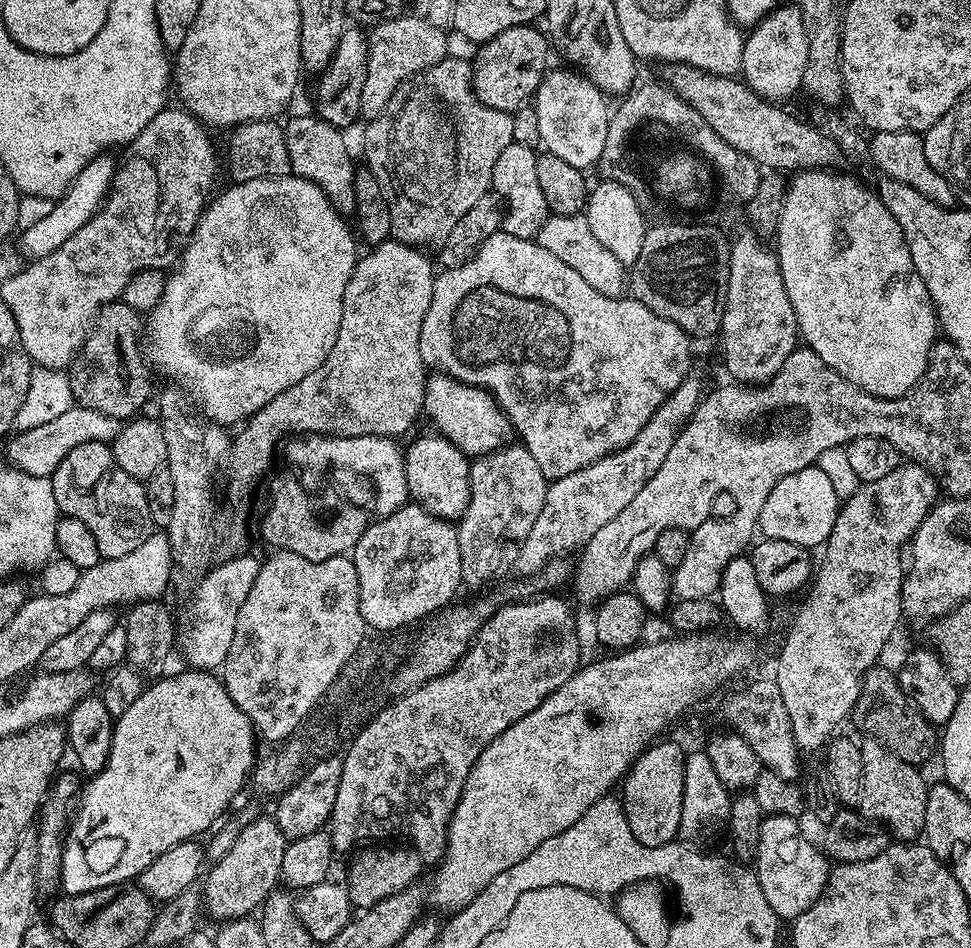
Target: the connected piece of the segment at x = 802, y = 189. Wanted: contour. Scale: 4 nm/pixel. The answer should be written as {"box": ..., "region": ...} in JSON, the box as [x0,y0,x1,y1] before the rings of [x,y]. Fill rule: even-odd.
{"box":[774,168,938,400],"region":[[[810,168],[800,170],[787,185],[782,202],[780,217],[776,223],[774,233],[774,251],[780,257],[780,269],[782,270],[782,282],[786,286],[786,294],[790,298],[790,306],[794,306],[796,326],[803,343],[835,370],[837,377],[849,380],[854,386],[858,386],[871,396],[893,400],[899,396],[905,396],[915,384],[920,381],[922,374],[928,365],[928,359],[932,353],[932,346],[938,340],[938,321],[936,319],[936,307],[932,305],[930,294],[926,290],[926,282],[918,278],[918,270],[914,270],[914,262],[910,258],[910,250],[906,246],[906,238],[894,222],[894,214],[886,210],[886,206],[880,201],[871,187],[859,184],[852,176],[843,176],[840,170],[825,170],[822,168]]]}

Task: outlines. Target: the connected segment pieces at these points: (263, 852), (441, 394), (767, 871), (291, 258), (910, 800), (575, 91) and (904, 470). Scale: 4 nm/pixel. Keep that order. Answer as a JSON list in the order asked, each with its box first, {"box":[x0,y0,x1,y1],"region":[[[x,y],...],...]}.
[{"box":[202,818,289,922],"region":[[[258,818],[250,822],[234,838],[234,846],[226,853],[226,858],[215,861],[212,870],[207,871],[202,882],[202,908],[216,919],[216,922],[241,920],[253,915],[252,911],[259,909],[268,896],[277,891],[281,883],[280,871],[284,851],[288,849],[289,841],[276,825],[275,819]]]},{"box":[423,374,514,458],"region":[[[432,374],[424,381],[424,410],[423,415],[428,416],[428,420],[433,424],[435,431],[448,439],[462,450],[465,456],[475,458],[485,456],[487,452],[497,452],[498,449],[505,447],[513,439],[514,429],[508,420],[508,416],[501,410],[500,404],[496,401],[492,393],[487,388],[479,388],[473,384],[464,384],[460,380],[455,380],[453,376],[443,374]]]},{"box":[754,815,830,922],"region":[[[765,815],[758,837],[754,871],[770,902],[770,910],[781,921],[791,922],[798,919],[814,902],[822,898],[828,885],[830,861],[819,847],[816,848],[800,833],[801,821],[794,816]]]},{"box":[146,175,358,426],"region":[[[290,175],[275,180],[247,180],[241,184],[233,183],[231,187],[220,197],[217,195],[201,212],[199,220],[196,221],[196,229],[187,237],[178,257],[176,273],[167,277],[166,290],[158,306],[154,306],[146,316],[146,356],[151,367],[159,375],[161,372],[164,376],[173,376],[174,379],[180,380],[176,381],[179,387],[187,390],[195,403],[196,400],[200,403],[199,411],[207,419],[225,426],[233,426],[232,424],[236,423],[239,425],[247,421],[248,417],[262,410],[266,402],[278,398],[282,390],[294,386],[294,382],[302,382],[306,374],[318,370],[318,366],[326,362],[330,350],[334,350],[334,342],[338,342],[338,330],[342,326],[342,302],[346,298],[346,282],[350,282],[350,274],[354,274],[358,259],[358,236],[353,225],[344,221],[347,219],[329,202],[322,189],[314,186],[314,182]]]},{"box":[859,739,929,842],"region":[[[865,739],[860,744],[862,750],[862,798],[860,799],[859,813],[868,820],[882,828],[887,828],[889,833],[900,842],[916,842],[921,839],[924,823],[926,822],[926,798],[928,797],[929,781],[924,781],[924,776],[919,767],[914,764],[902,762],[886,746],[877,740]]]},{"box":[534,67,610,170],"region":[[[553,67],[545,72],[534,97],[540,144],[550,154],[570,162],[570,166],[588,170],[591,164],[598,163],[604,156],[610,119],[609,101],[587,76],[571,67],[563,67]]]},{"box":[774,463,938,753],"region":[[[905,463],[903,466],[894,469],[890,474],[886,474],[886,478],[878,478],[878,482],[870,482],[869,484],[861,484],[853,496],[847,497],[841,503],[840,513],[836,515],[834,522],[834,530],[830,534],[828,543],[823,545],[824,561],[819,561],[818,567],[814,572],[814,583],[811,585],[811,592],[801,608],[800,613],[796,616],[796,621],[792,624],[792,629],[788,632],[788,637],[784,640],[784,645],[780,648],[780,653],[776,656],[776,673],[774,679],[778,690],[782,694],[782,702],[786,706],[786,714],[790,718],[790,730],[794,734],[794,742],[801,753],[816,752],[825,747],[828,741],[837,735],[840,723],[844,719],[853,715],[856,703],[858,702],[858,694],[862,686],[862,678],[870,671],[871,668],[877,667],[880,655],[884,652],[884,647],[888,644],[888,639],[896,632],[896,627],[902,621],[902,586],[904,585],[904,577],[906,575],[905,565],[900,565],[900,551],[905,551],[906,545],[911,541],[912,535],[918,530],[918,526],[924,520],[926,515],[937,503],[936,488],[938,492],[938,480],[933,476],[923,464]]]}]

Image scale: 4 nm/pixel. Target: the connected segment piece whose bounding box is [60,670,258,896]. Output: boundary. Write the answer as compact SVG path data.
M185 671L178 673L177 676L168 676L165 680L158 681L157 684L149 683L145 687L144 693L134 701L134 706L130 706L130 710L126 710L126 714L115 717L116 729L112 735L110 758L104 769L83 785L78 797L78 807L75 809L70 827L64 838L60 882L67 895L77 896L90 890L115 888L135 881L140 873L146 870L146 866L150 866L154 862L154 858L158 858L166 850L170 850L187 840L200 838L200 835L203 837L225 815L223 812L227 810L228 803L243 790L244 784L246 788L249 783L253 767L258 759L258 753L256 753L258 737L250 718L246 718L246 714L242 714L242 710L238 710L238 706L230 698L223 679L219 675L213 674L211 671Z

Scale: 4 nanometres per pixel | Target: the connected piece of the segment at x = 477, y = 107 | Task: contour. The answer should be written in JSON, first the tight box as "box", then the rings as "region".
{"box":[363,54,514,249],"region":[[[455,54],[439,60],[434,66],[403,80],[394,90],[386,110],[378,118],[367,121],[364,132],[363,163],[378,178],[382,194],[390,206],[391,239],[427,249],[427,244],[439,246],[458,226],[462,214],[477,204],[478,198],[489,195],[494,174],[494,162],[506,146],[514,141],[513,113],[486,106],[472,90],[473,65],[459,60]]]}

